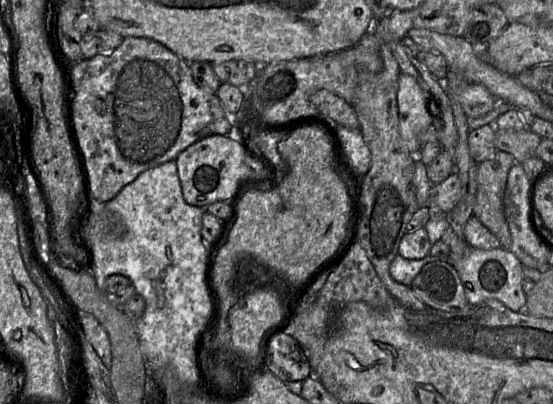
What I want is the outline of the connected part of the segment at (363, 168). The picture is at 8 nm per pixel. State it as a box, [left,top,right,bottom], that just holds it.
[338,126,371,178]

